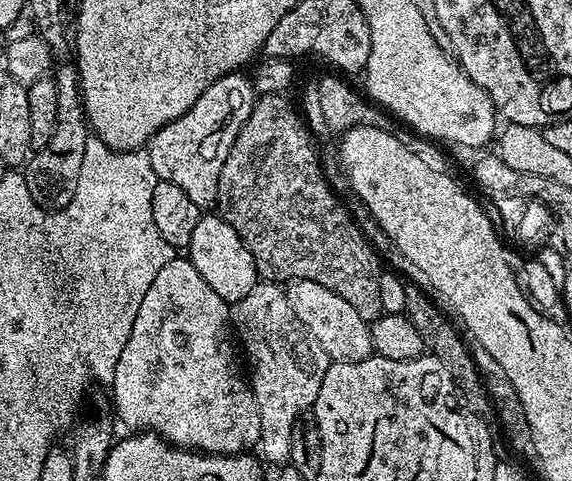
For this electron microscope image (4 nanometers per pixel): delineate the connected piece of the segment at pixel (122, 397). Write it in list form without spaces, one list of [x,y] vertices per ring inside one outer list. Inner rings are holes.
[[[173,257],[166,265],[162,265],[162,269],[159,271],[158,277],[154,277],[150,289],[146,289],[146,297],[142,297],[142,306],[138,308],[138,317],[134,317],[134,329],[130,329],[130,341],[126,341],[126,349],[122,349],[122,357],[118,357],[118,365],[110,380],[110,403],[114,408],[115,418],[117,420],[120,418],[126,426],[132,427],[128,429],[133,432],[159,435],[161,439],[181,449],[209,455],[239,455],[251,452],[260,441],[258,405],[249,380],[245,378],[242,371],[242,376],[240,376],[240,371],[236,368],[236,355],[238,359],[238,347],[234,342],[234,332],[230,326],[229,303],[222,297],[218,297],[218,293],[206,283],[202,273],[198,273],[198,269],[188,258]]]

